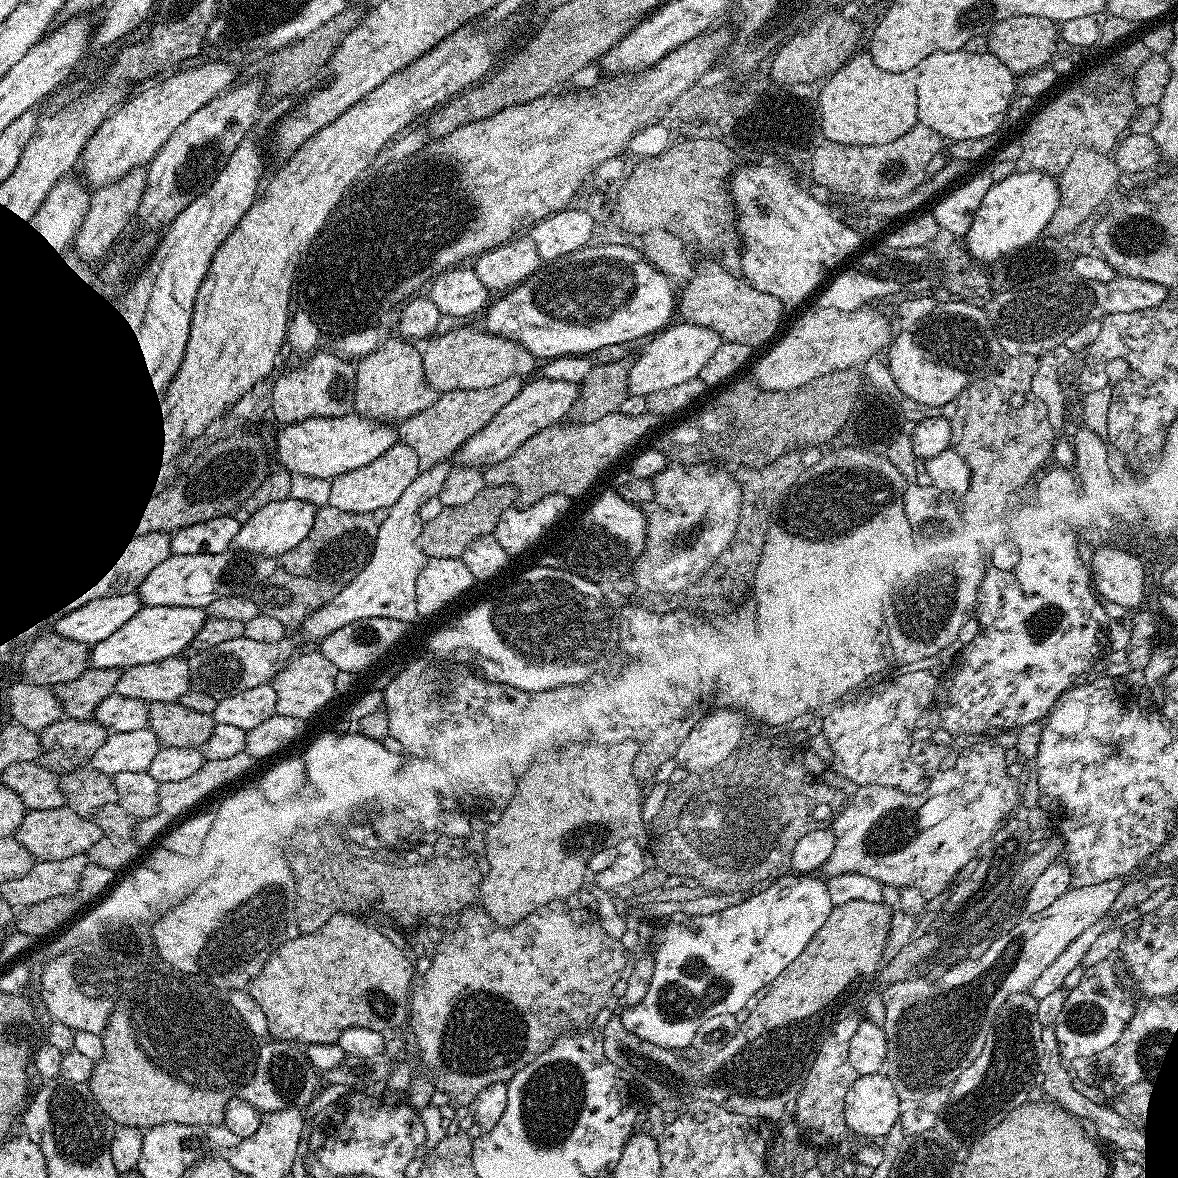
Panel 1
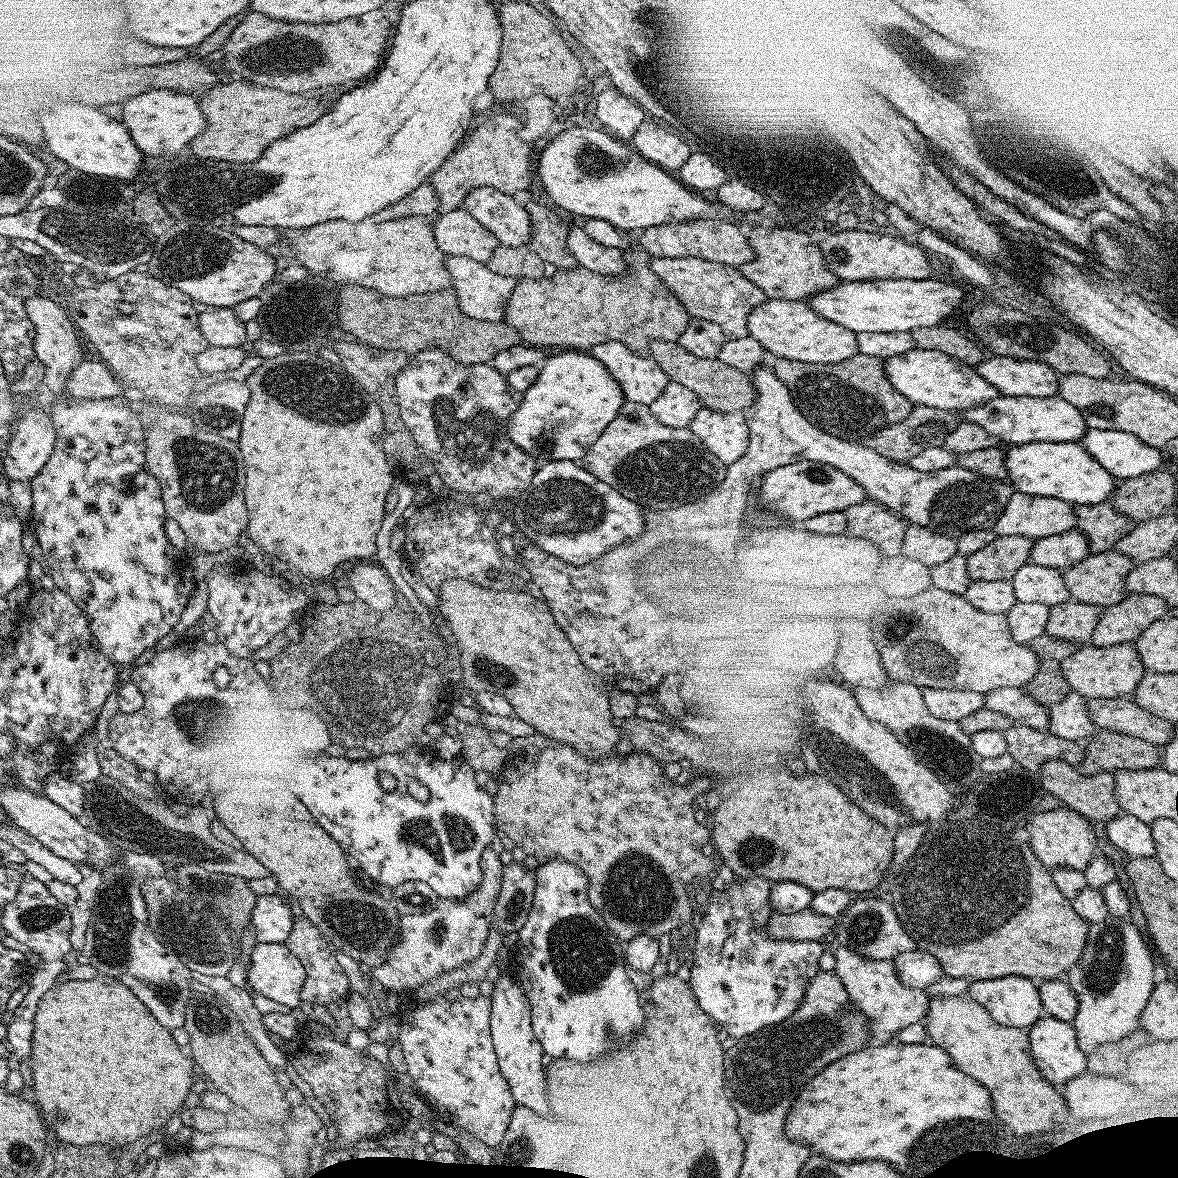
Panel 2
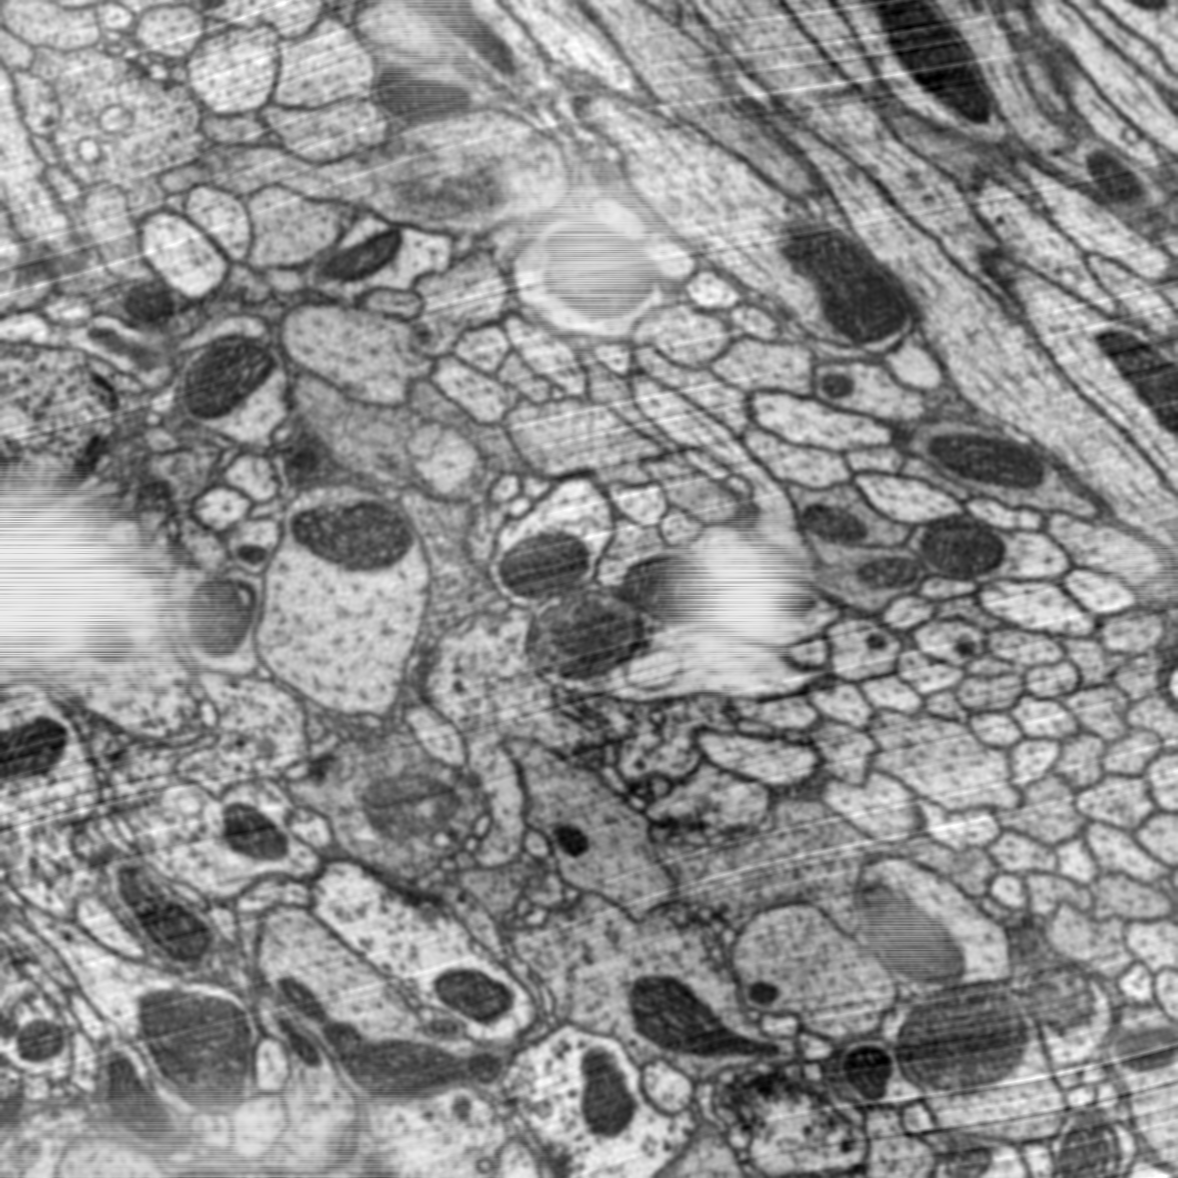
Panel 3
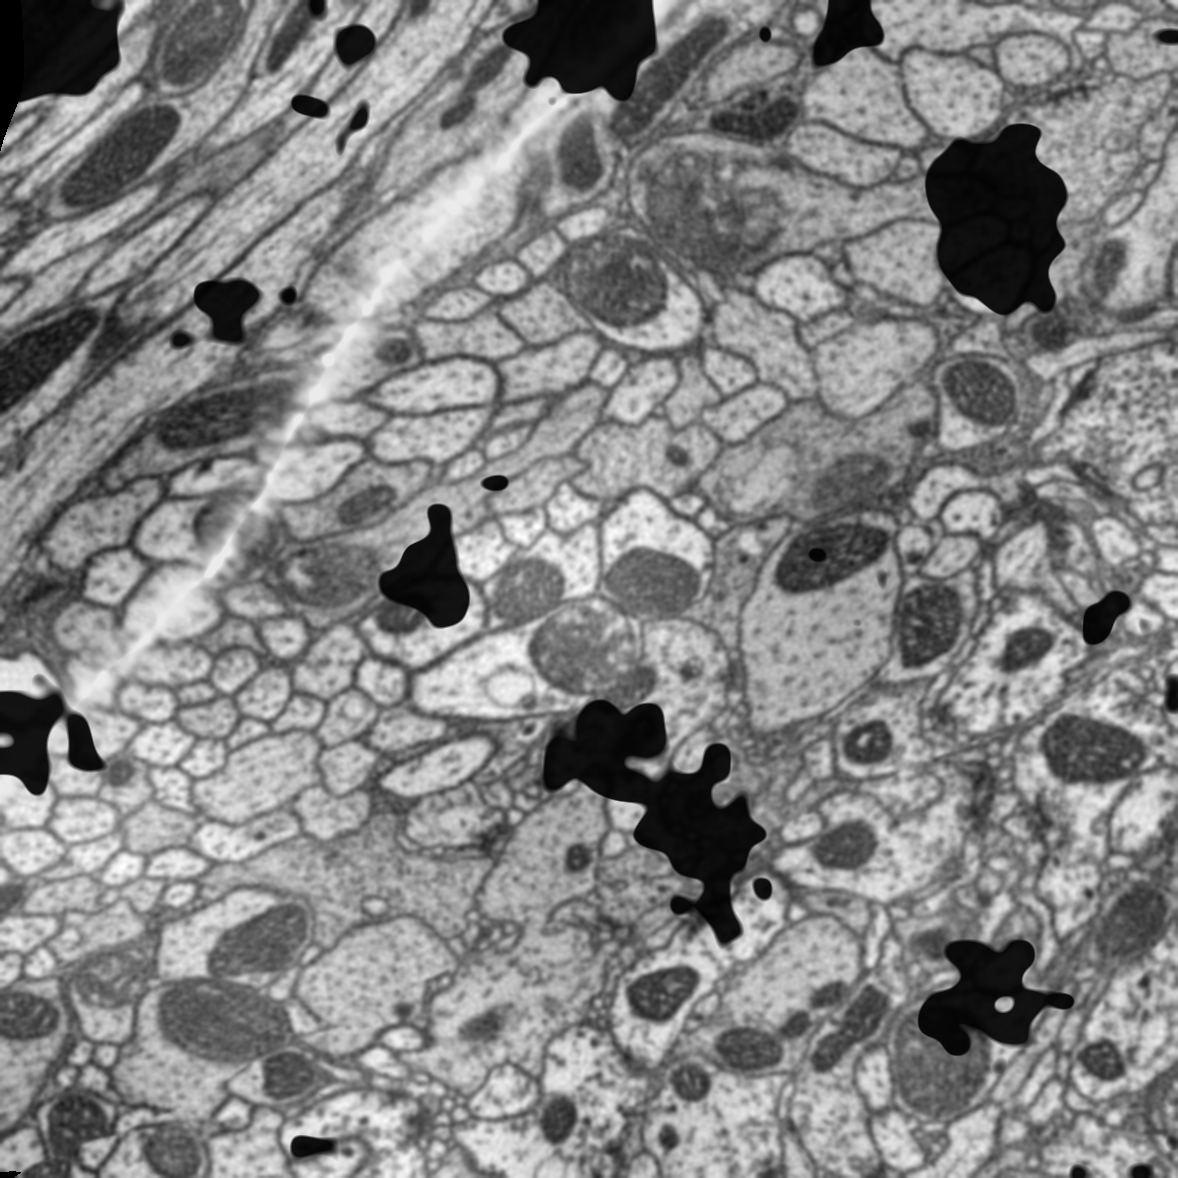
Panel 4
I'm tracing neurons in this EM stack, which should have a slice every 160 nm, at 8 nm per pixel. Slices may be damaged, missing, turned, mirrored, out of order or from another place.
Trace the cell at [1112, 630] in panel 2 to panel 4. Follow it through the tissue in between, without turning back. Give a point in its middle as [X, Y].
[73, 778]

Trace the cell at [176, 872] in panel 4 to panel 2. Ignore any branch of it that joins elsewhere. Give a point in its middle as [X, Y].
[1014, 702]

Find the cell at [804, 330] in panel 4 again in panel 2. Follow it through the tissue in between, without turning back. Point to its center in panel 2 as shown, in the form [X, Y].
[425, 202]

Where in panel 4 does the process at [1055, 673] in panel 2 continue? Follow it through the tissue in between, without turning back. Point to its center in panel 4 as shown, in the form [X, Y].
[155, 828]

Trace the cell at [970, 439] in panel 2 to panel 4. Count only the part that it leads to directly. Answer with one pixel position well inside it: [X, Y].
[257, 602]

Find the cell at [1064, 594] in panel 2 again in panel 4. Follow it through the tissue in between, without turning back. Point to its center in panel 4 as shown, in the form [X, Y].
[163, 745]

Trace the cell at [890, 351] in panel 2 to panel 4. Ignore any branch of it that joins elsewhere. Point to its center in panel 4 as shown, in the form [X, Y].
[352, 418]

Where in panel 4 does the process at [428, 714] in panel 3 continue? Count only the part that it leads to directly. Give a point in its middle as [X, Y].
[685, 761]

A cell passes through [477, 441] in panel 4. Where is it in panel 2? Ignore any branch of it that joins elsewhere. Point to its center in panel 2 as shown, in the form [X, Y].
[791, 331]

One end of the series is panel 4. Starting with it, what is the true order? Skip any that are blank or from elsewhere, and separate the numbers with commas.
4, 3, 1, 2

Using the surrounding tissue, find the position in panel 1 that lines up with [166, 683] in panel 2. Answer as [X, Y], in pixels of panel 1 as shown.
[965, 770]

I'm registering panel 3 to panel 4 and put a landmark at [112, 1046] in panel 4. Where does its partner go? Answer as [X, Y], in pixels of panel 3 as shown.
[1052, 1077]

